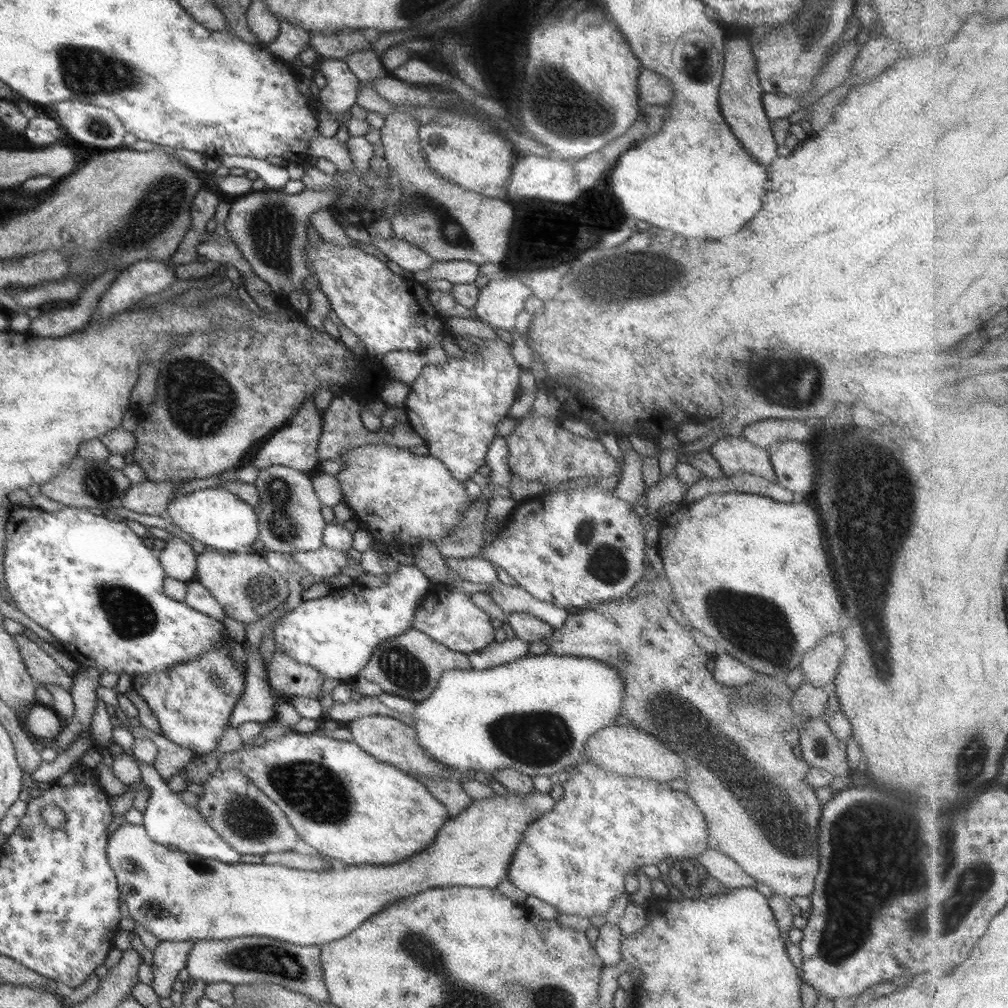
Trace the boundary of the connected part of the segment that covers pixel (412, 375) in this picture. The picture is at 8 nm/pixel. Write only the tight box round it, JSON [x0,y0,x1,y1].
[382,350,425,384]

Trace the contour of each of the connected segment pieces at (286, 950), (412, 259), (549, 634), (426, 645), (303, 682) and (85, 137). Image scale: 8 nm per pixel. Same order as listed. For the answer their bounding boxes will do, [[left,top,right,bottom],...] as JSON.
[[185,936,331,1002],[372,236,437,273],[505,612,556,644],[359,627,471,703],[270,649,326,702],[52,101,127,150]]

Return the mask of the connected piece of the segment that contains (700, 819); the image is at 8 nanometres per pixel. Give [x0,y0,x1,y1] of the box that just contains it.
[507,762,709,920]

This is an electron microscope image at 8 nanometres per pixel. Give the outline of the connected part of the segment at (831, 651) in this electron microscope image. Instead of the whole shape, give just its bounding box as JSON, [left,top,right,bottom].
[800,632,844,689]

